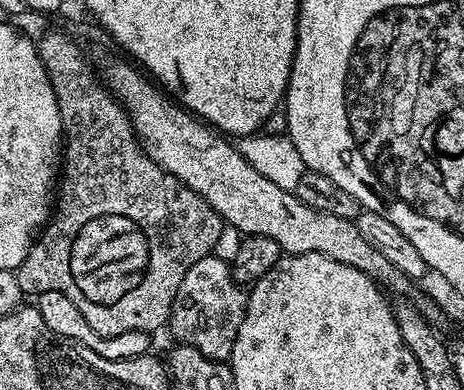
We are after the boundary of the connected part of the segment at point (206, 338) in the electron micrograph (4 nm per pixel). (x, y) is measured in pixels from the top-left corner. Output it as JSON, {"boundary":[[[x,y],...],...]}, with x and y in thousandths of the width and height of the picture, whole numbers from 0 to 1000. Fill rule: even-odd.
{"boundary":[[[457,654],[429,664],[429,674],[394,705],[394,726],[386,726],[362,851],[373,851],[388,882],[420,890],[420,900],[457,926],[491,928],[515,859],[515,828],[524,828],[530,769],[530,744],[504,715],[496,672]]]}

